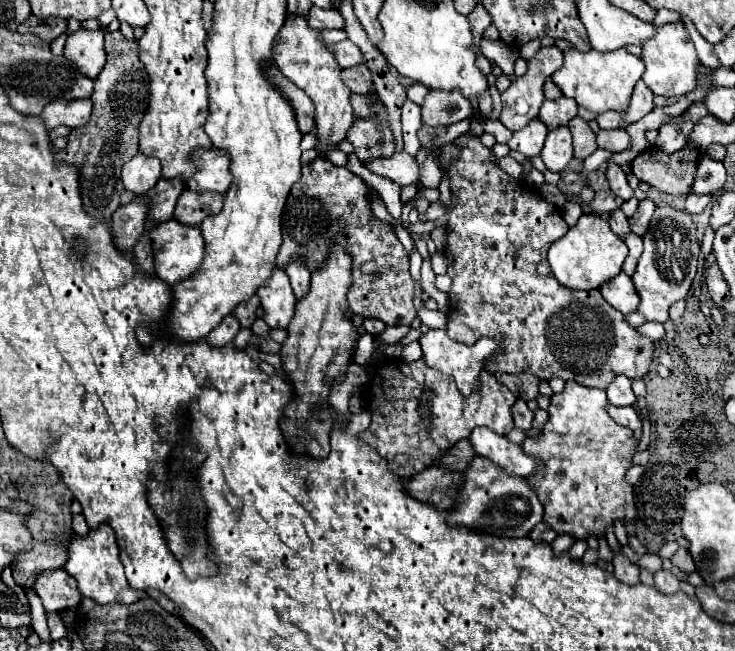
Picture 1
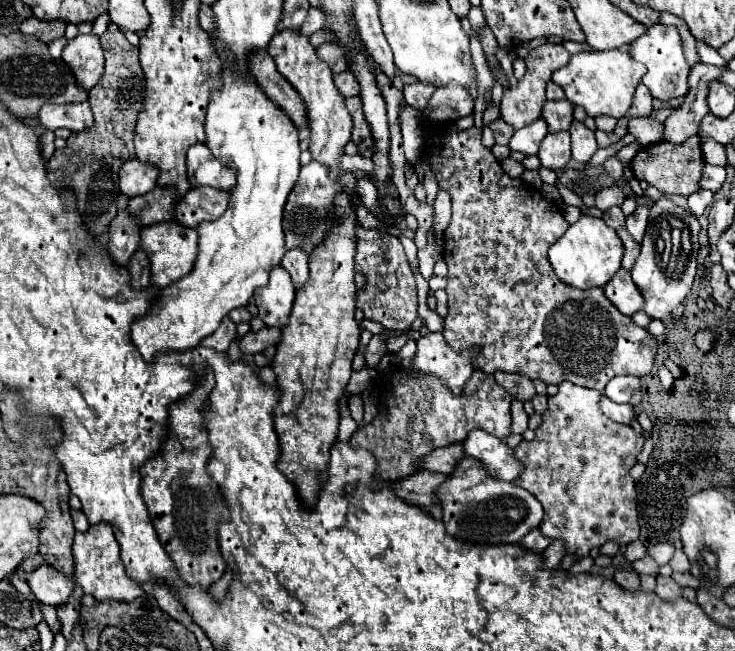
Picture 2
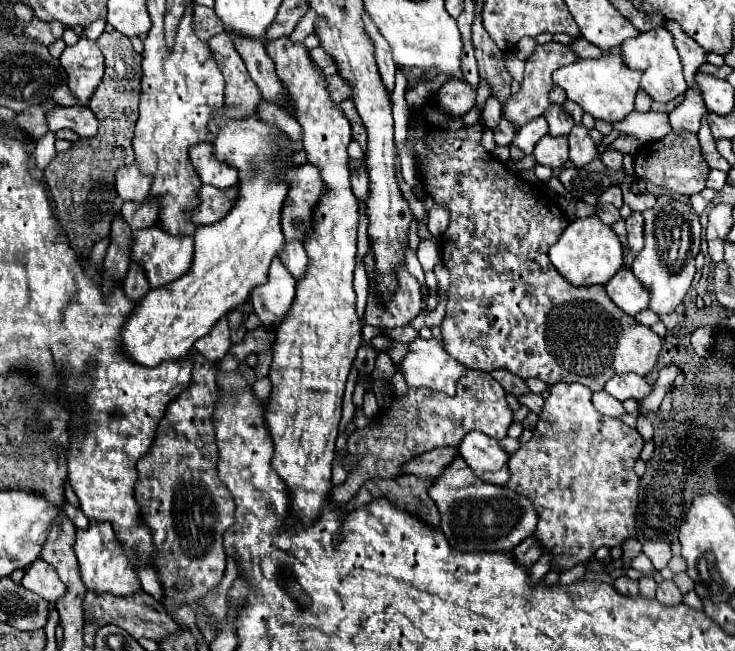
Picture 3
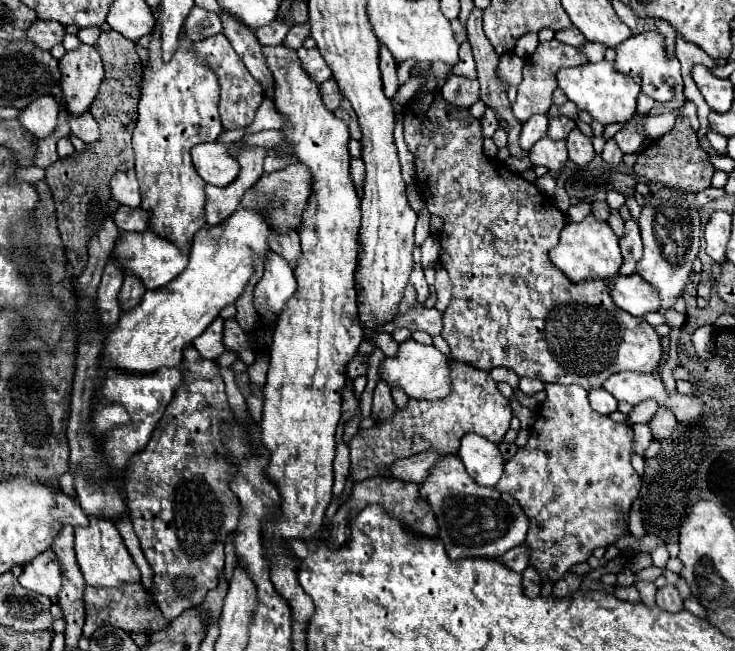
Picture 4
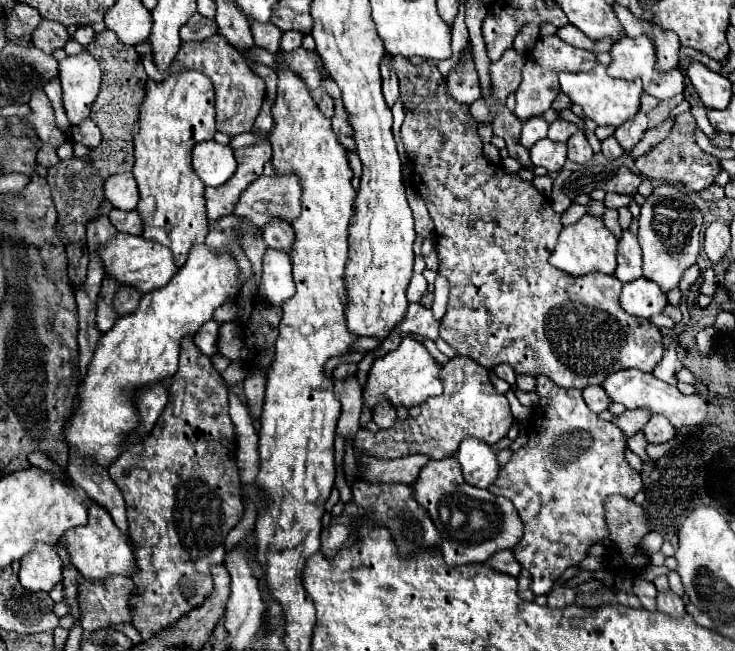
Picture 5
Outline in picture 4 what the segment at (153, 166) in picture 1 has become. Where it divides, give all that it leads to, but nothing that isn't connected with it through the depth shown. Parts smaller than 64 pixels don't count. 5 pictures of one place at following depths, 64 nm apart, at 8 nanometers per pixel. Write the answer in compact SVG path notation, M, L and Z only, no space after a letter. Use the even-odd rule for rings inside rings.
M134 170L116 172L116 176L112 176L112 180L110 180L110 194L118 204L138 208L142 202L142 196L140 196L136 172Z

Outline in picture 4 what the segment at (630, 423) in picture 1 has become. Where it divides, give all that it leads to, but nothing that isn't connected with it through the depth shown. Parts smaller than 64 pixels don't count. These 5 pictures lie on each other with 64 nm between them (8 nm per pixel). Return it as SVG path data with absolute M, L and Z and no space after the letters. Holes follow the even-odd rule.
M604 388L588 390L588 400L590 400L590 406L592 406L596 412L600 412L600 414L616 412L616 400L614 400L612 394L608 394Z

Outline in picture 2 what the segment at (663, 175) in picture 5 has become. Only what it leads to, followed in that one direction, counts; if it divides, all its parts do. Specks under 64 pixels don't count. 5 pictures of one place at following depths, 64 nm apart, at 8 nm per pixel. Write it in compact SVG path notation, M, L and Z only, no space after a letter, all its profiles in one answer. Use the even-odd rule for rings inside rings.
M690 136L686 142L682 142L678 146L668 144L668 140L662 140L662 142L650 144L650 146L642 146L636 152L630 166L638 180L646 180L650 186L656 186L660 192L690 196L700 190L698 182L702 178L702 168L704 168L704 160L702 160L702 152L700 152L700 138Z

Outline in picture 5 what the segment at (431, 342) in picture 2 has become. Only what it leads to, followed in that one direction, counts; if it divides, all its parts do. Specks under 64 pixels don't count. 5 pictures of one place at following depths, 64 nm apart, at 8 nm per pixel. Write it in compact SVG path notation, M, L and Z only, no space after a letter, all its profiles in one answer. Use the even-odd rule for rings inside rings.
M404 336L404 338L402 338L402 344L400 344L394 352L388 352L384 358L376 358L376 360L374 360L374 366L370 368L368 380L366 380L366 384L364 384L364 406L370 408L370 410L374 410L382 400L386 400L388 404L392 404L394 408L404 406L406 410L412 408L412 406L420 406L420 404L426 402L426 398L430 398L430 396L440 396L440 392L442 392L442 382L440 382L440 378L438 378L438 372L440 372L440 364L430 356L430 352L428 352L422 344L418 344L416 340Z

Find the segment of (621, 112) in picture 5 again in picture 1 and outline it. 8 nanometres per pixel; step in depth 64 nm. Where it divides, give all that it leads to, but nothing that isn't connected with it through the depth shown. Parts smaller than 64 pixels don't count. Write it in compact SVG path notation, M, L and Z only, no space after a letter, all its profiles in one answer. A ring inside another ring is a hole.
M576 48L564 52L564 66L552 74L552 82L564 92L564 96L574 98L578 106L584 106L586 110L600 114L606 110L616 110L624 112L630 104L632 90L640 76L644 74L644 62L626 52L624 48L614 50L614 52L580 52Z

